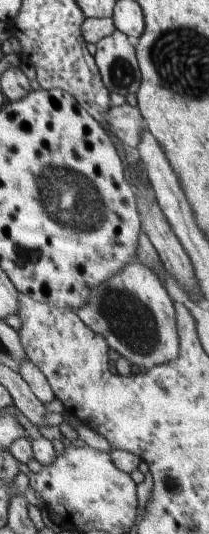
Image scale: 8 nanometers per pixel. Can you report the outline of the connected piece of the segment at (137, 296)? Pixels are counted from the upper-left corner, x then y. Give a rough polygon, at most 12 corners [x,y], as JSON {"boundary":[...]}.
{"boundary":[[133,259],[76,314],[133,367],[179,355],[174,301]]}

